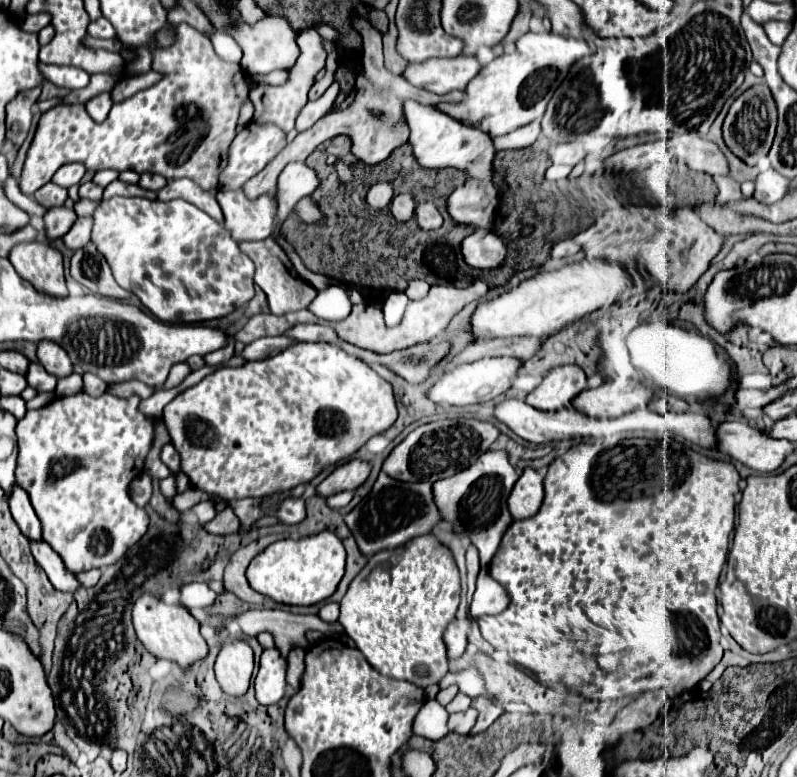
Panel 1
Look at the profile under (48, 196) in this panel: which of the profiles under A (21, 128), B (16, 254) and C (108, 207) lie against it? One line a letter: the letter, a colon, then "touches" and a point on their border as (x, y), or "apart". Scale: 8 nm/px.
A: apart
B: apart
C: apart

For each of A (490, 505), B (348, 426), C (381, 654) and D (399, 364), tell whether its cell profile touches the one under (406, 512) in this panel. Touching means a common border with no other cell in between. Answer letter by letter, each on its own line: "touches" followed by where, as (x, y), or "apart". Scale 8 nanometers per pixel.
A: touches (436, 503)
B: apart
C: touches (399, 546)
D: apart

